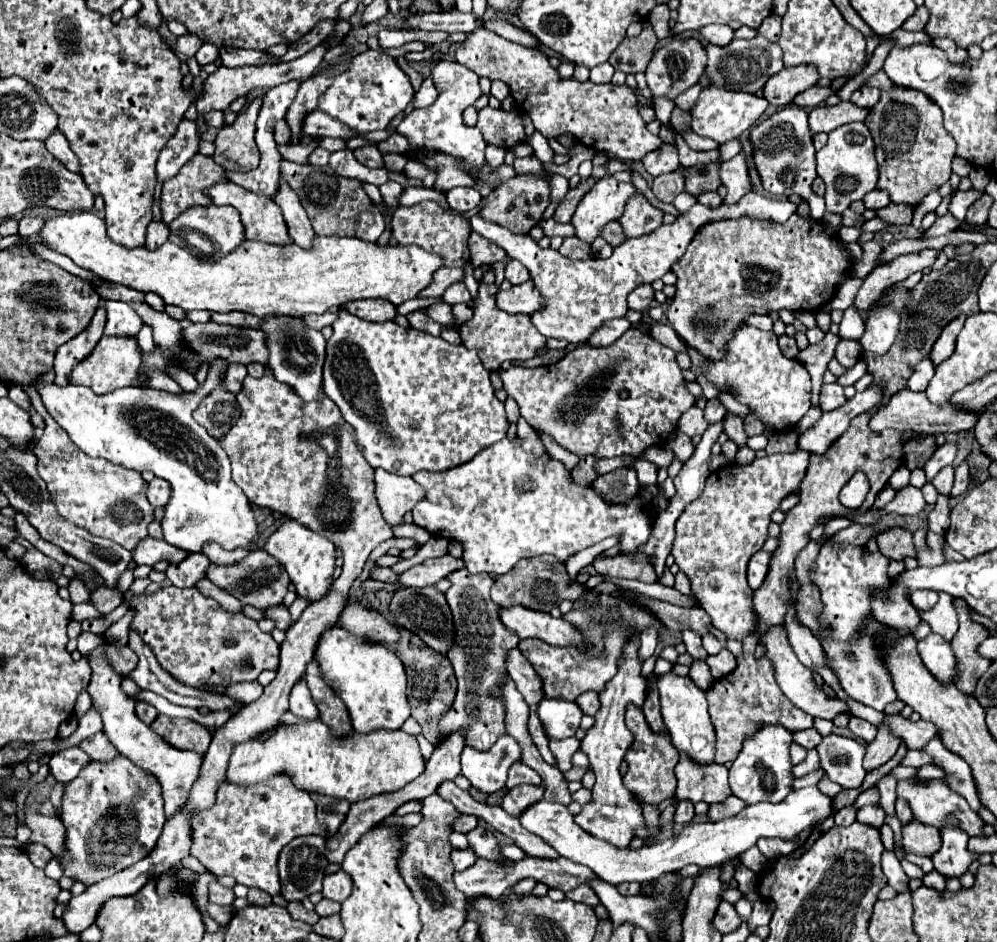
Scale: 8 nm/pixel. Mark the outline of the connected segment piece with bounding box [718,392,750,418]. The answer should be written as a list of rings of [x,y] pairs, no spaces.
[[[720,392],[718,397],[728,412],[734,413],[743,418],[750,413],[749,408],[739,403],[731,394]]]

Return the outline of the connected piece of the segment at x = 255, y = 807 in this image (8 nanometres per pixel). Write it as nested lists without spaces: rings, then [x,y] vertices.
[[[273,777],[273,781],[265,781],[265,785],[239,787],[223,783],[221,789],[217,789],[217,805],[193,817],[193,833],[195,837],[191,845],[191,855],[197,857],[205,869],[215,873],[217,877],[231,875],[237,883],[245,887],[257,887],[267,891],[269,895],[281,895],[281,881],[277,875],[279,851],[297,835],[321,835],[321,825],[317,825],[313,813],[313,799],[309,797],[309,793],[295,789],[289,777]]]

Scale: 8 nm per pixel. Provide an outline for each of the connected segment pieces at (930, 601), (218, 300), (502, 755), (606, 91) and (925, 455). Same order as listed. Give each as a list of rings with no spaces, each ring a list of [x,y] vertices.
[[[923,589],[923,591],[913,593],[913,595],[911,595],[911,601],[913,601],[913,605],[915,605],[919,611],[929,611],[929,609],[933,609],[935,603],[937,603],[937,593]]]
[[[77,211],[71,215],[51,217],[41,227],[39,235],[47,249],[67,255],[79,267],[93,271],[105,281],[123,283],[143,293],[155,291],[163,297],[167,305],[177,305],[181,309],[207,309],[207,311],[219,311],[219,313],[245,311],[257,317],[271,317],[271,315],[301,317],[307,313],[321,315],[329,307],[339,307],[349,301],[371,299],[371,297],[381,297],[395,305],[401,305],[407,299],[415,299],[417,293],[431,283],[431,275],[441,267],[441,257],[431,255],[417,245],[379,247],[379,245],[371,245],[367,241],[355,239],[355,237],[321,237],[321,235],[317,235],[317,241],[313,241],[313,249],[309,251],[301,249],[299,245],[279,247],[279,245],[269,245],[269,243],[259,243],[259,241],[243,241],[235,251],[231,251],[227,257],[219,261],[203,261],[171,241],[163,243],[155,251],[147,247],[127,249],[123,245],[113,243],[107,237],[105,221],[91,211]]]
[[[501,735],[487,751],[465,747],[461,753],[461,773],[473,783],[473,787],[495,793],[507,781],[507,769],[521,757],[517,741],[511,735]]]
[[[485,27],[473,31],[469,39],[459,45],[455,59],[479,77],[485,75],[489,79],[505,81],[517,109],[523,107],[523,111],[533,119],[535,129],[547,139],[571,133],[583,145],[601,153],[613,153],[621,161],[643,159],[645,153],[661,147],[661,139],[647,129],[647,123],[639,115],[635,91],[627,85],[595,85],[591,81],[581,83],[575,79],[561,79],[543,51],[503,39]]]
[[[917,433],[921,437],[907,441],[903,445],[903,459],[905,459],[905,467],[907,469],[917,469],[923,467],[929,459],[931,453],[937,451],[937,443],[935,443],[935,435],[925,435],[925,433]]]

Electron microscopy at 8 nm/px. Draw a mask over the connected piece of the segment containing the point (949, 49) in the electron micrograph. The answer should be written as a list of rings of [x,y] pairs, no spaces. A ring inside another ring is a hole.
[[[933,39],[933,45],[935,47],[939,47],[939,49],[943,49],[945,53],[947,53],[947,57],[949,57],[949,61],[951,63],[957,63],[957,65],[963,65],[963,63],[967,63],[967,59],[969,59],[969,53],[965,51],[965,49],[961,49],[961,47],[957,47],[953,41],[949,41],[949,39]]]

